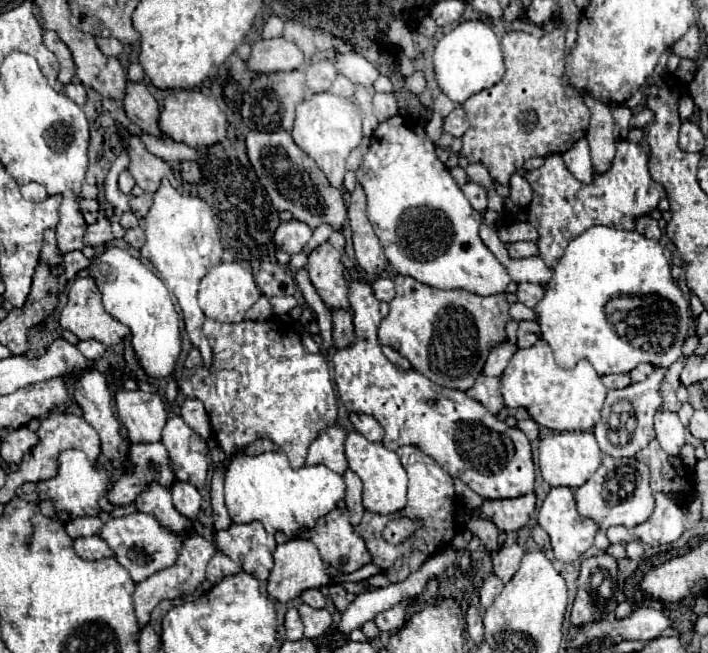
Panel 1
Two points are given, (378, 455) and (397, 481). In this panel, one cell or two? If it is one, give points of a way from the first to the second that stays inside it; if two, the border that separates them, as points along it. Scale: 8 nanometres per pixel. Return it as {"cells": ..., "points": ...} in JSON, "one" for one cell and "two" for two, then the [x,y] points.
{"cells":"one","points":[[391,465]]}

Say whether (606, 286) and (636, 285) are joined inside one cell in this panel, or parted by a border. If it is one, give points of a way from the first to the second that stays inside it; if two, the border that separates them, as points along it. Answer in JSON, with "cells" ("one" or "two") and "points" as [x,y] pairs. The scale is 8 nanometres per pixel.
{"cells":"one","points":[[635,284]]}

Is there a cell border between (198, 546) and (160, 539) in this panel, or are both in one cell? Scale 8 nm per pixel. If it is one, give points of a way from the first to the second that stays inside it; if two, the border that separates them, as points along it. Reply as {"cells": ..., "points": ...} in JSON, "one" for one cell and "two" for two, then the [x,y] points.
{"cells":"two","points":[[136,584],[142,583],[145,579],[167,567],[172,567],[177,562],[183,543],[194,533]]}

